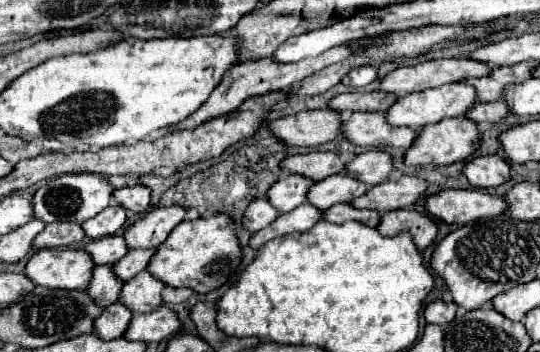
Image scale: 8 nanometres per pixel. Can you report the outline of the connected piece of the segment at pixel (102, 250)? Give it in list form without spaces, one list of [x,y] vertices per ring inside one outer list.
[[[111,235],[111,237],[99,239],[99,241],[89,241],[85,245],[85,251],[89,251],[93,255],[95,265],[103,265],[103,263],[113,265],[129,251],[129,247],[121,235]]]

